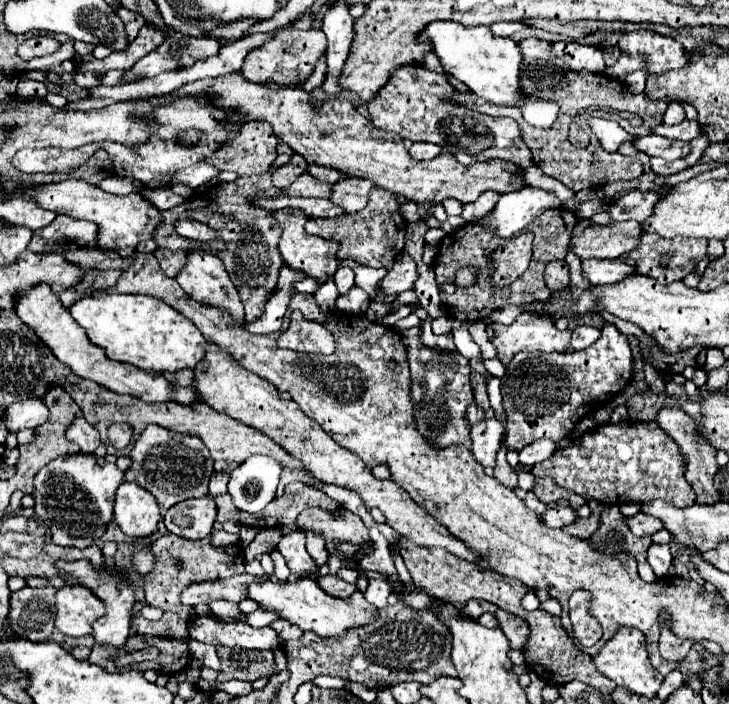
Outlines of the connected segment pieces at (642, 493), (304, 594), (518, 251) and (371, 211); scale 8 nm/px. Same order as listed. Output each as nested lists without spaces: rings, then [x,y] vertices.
[[[617,423],[617,425],[597,425],[587,431],[583,437],[575,437],[569,447],[557,449],[549,459],[537,463],[533,469],[535,477],[551,477],[559,487],[565,487],[585,499],[595,499],[603,505],[623,505],[627,501],[647,503],[653,499],[663,499],[671,505],[691,505],[695,503],[695,493],[687,479],[683,479],[683,457],[679,455],[679,445],[673,439],[667,439],[667,433],[657,423]]]
[[[267,579],[267,581],[259,581],[259,583],[251,583],[247,587],[247,597],[253,599],[255,603],[259,603],[261,609],[275,611],[279,615],[279,619],[295,623],[299,629],[313,631],[323,637],[341,635],[349,627],[367,625],[375,619],[375,607],[367,603],[367,599],[363,597],[361,591],[353,593],[353,597],[349,597],[349,599],[337,599],[337,597],[327,595],[313,579],[299,579],[295,583],[273,583]]]
[[[525,231],[505,243],[505,247],[497,249],[491,255],[491,263],[495,265],[493,283],[495,285],[511,285],[515,279],[523,275],[531,261],[531,241],[534,235]]]
[[[373,189],[371,201],[363,211],[333,219],[307,219],[305,231],[309,235],[319,235],[323,239],[335,239],[339,243],[337,261],[351,259],[373,269],[389,271],[397,257],[397,225],[407,225],[407,223],[401,217],[401,209],[395,195],[383,189]]]

